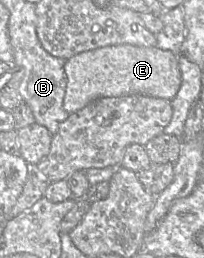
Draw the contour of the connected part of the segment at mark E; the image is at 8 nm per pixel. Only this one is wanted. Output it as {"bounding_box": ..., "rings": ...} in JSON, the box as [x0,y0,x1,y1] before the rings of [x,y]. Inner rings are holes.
{"bounding_box":[63,44,181,113],"rings":[[[129,44],[106,46],[79,53],[65,61],[67,77],[63,107],[75,113],[92,101],[103,97],[146,95],[172,100],[181,86],[178,57],[171,51]]]}

